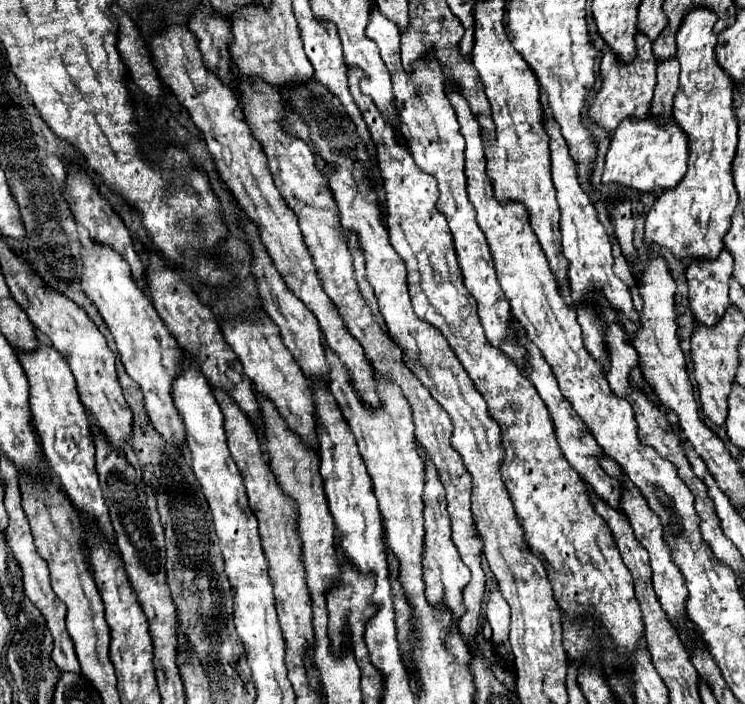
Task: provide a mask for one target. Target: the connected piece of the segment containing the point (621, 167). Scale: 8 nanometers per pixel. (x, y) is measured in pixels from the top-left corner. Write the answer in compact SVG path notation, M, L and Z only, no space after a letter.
M648 115L646 119L624 119L612 135L610 149L606 153L602 183L616 183L620 187L632 187L638 191L668 189L680 183L688 161L688 137L676 125L674 117L666 123Z

